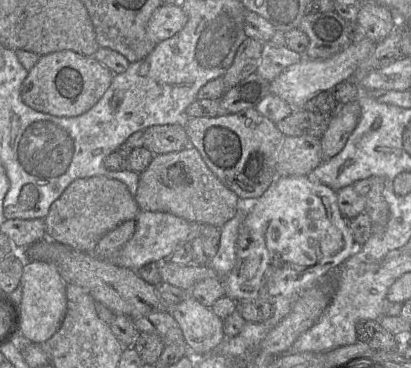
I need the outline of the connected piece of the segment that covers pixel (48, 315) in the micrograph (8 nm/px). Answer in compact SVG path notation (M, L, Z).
M25 261L20 285L22 300L19 305L19 333L32 343L41 344L54 335L63 321L66 313L66 284L53 264Z

